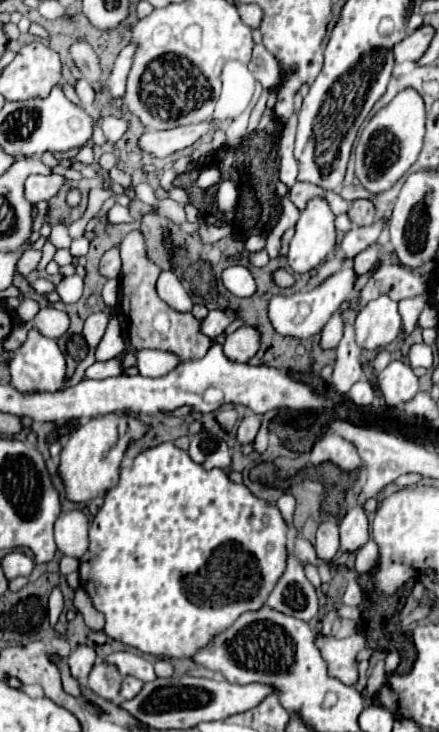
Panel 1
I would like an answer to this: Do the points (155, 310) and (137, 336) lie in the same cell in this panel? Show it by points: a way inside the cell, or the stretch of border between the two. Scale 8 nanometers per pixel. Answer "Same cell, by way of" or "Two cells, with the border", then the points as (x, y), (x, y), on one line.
Same cell, by way of (148, 318)

